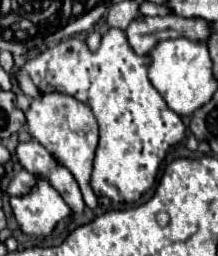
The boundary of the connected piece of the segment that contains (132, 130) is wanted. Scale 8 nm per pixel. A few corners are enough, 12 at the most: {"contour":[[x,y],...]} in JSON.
{"contour":[[111,28],[67,38],[25,64],[99,124],[91,186],[137,202],[185,136]]}

